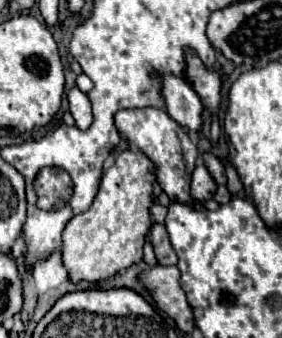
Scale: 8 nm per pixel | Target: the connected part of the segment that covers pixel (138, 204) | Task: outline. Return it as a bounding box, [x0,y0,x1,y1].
[60,149,156,283]

